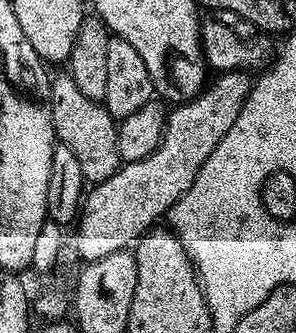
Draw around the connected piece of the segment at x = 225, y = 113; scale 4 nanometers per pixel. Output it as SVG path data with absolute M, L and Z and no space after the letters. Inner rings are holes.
M219 72L216 77L215 81L213 78L197 94L196 99L183 100L169 110L162 141L158 144L158 149L152 151L152 155L139 161L125 162L111 177L97 182L91 188L94 190L91 193L89 190L85 194L81 210L76 218L76 228L73 230L73 232L75 231L74 249L83 257L81 259L83 262L89 263L96 259L104 259L104 255L112 255L121 249L129 250L151 226L161 222L158 220L161 217L163 220L169 214L170 208L182 198L184 191L188 191L188 187L192 187L204 159L208 159L208 155L212 155L216 143L220 143L220 139L224 135L228 135L228 127L232 127L232 123L236 123L236 115L240 115L240 107L245 103L246 96L250 94L252 77L249 72Z

